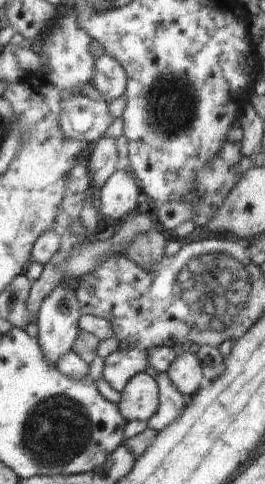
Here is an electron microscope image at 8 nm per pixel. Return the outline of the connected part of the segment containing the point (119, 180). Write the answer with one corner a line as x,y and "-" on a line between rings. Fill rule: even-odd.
123,169
115,170
97,192
97,197
101,201
100,213
105,219
114,219
115,221
120,219
123,221
123,219
139,209
137,201
139,201
140,188
137,179
131,171
128,172

